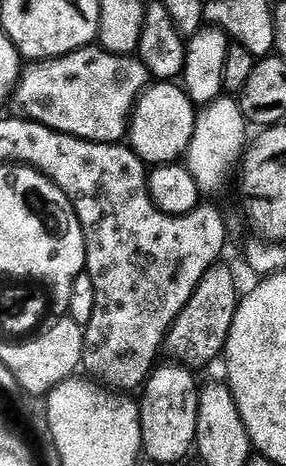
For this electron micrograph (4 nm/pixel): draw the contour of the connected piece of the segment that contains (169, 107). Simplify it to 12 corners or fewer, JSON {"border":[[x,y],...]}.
{"border":[[177,82],[147,86],[129,146],[147,165],[177,163],[196,104]]}

